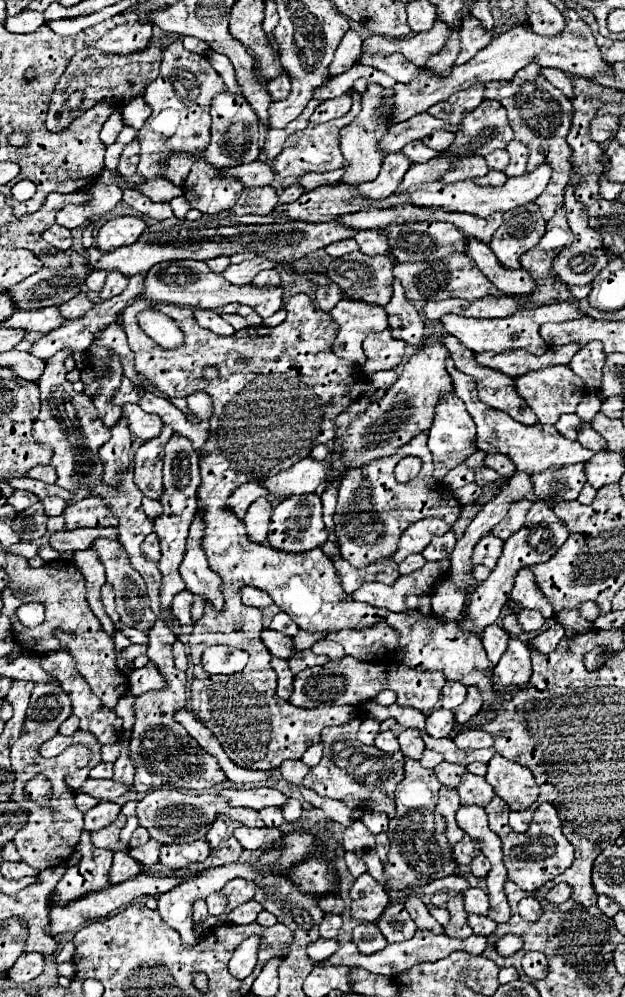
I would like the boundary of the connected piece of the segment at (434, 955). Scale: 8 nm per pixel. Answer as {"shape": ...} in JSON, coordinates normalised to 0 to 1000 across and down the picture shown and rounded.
{"shape":[[[667,933],[658,943],[635,945],[635,947],[619,947],[610,955],[600,955],[600,957],[578,957],[565,945],[552,945],[523,965],[526,967],[555,967],[562,971],[571,969],[571,971],[584,971],[584,973],[590,973],[597,977],[613,977],[613,979],[635,981],[635,979],[642,979],[645,975],[658,973],[667,967],[699,965],[699,963],[718,959],[722,955],[741,953],[741,955],[750,955],[750,957],[770,957],[773,951],[779,951],[779,941],[776,939],[750,939],[747,943],[722,943],[718,939],[709,939],[709,937],[699,939],[699,937],[686,935],[686,933]]]}

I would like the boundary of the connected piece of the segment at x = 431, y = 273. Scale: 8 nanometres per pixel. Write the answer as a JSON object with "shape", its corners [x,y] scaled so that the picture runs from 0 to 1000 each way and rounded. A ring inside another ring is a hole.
{"shape":[[[725,255],[702,263],[632,265],[629,277],[645,283],[651,301],[686,303],[686,301],[712,301],[712,299],[744,299],[744,301],[757,303],[757,301],[770,301],[779,297],[789,297],[789,299],[808,297],[766,273],[766,269],[760,269],[760,263],[747,255]]]}

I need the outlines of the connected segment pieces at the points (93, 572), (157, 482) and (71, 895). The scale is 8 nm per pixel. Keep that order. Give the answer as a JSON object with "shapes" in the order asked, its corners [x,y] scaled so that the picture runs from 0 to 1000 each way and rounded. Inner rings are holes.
{"shapes":[[[[136,552],[136,554],[120,554],[117,564],[123,566],[123,570],[130,572],[130,576],[139,582],[139,604],[142,610],[149,612],[149,616],[158,620],[158,624],[165,626],[165,632],[171,636],[181,636],[181,624],[178,620],[168,616],[165,606],[162,606],[162,588],[168,586],[168,570],[155,558],[152,552]]],[[[261,429],[258,437],[232,443],[219,453],[213,461],[216,471],[216,485],[229,493],[229,497],[242,502],[258,502],[261,497],[261,483],[258,483],[258,467],[261,467],[261,455],[264,445],[274,439],[274,429]]],[[[152,849],[142,855],[133,853],[133,863],[123,869],[110,869],[101,881],[78,897],[78,907],[107,909],[117,903],[133,901],[142,895],[158,895],[174,889],[174,871],[181,865],[178,853],[158,853]]]]}

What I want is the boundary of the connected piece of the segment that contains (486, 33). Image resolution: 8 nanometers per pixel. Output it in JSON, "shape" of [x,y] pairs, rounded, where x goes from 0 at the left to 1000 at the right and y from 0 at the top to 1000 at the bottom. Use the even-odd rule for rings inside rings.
{"shape":[[[744,16],[741,18],[741,32],[734,32],[738,38],[738,52],[731,56],[731,64],[750,62],[770,48],[776,48],[786,40],[792,40],[802,32],[792,30],[776,30],[770,22],[760,16]]]}

